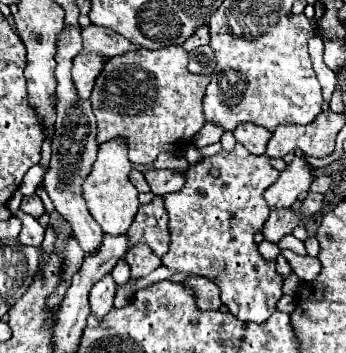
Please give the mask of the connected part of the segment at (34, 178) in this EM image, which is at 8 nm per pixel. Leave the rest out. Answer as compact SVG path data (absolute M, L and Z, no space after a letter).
M34 164L34 166L24 174L22 186L19 186L19 191L22 192L22 196L26 196L26 194L34 194L36 186L42 184L44 174L46 174L46 168L44 168L42 164Z

